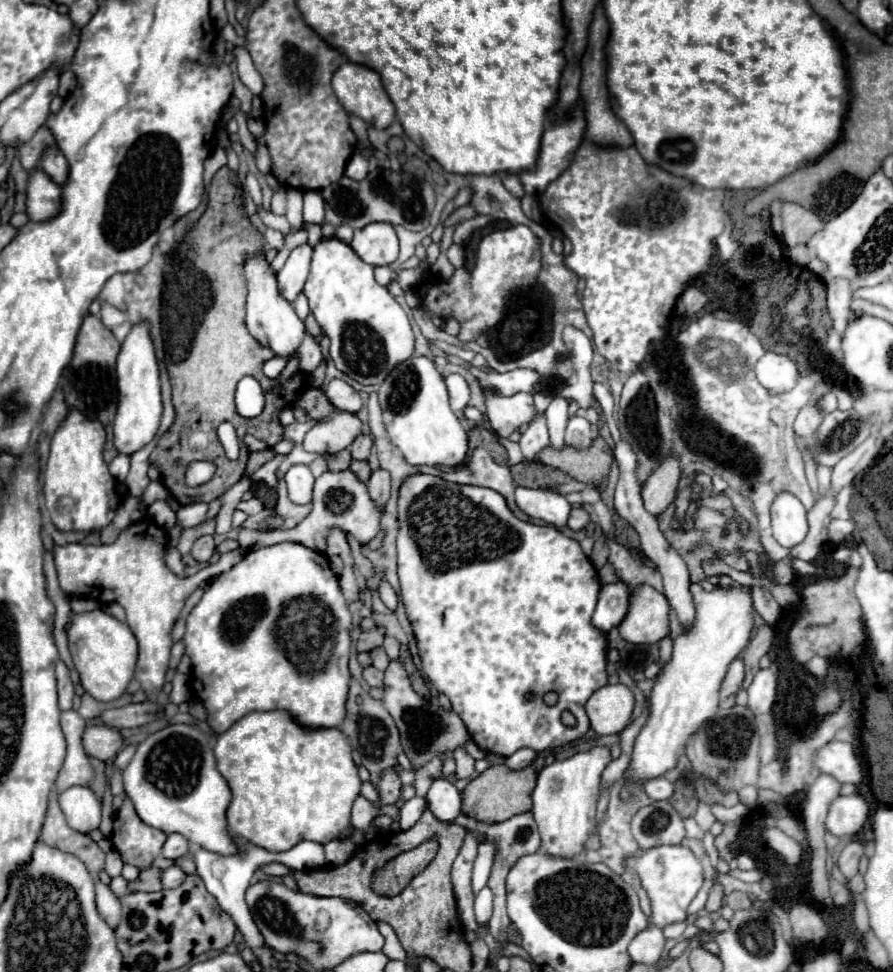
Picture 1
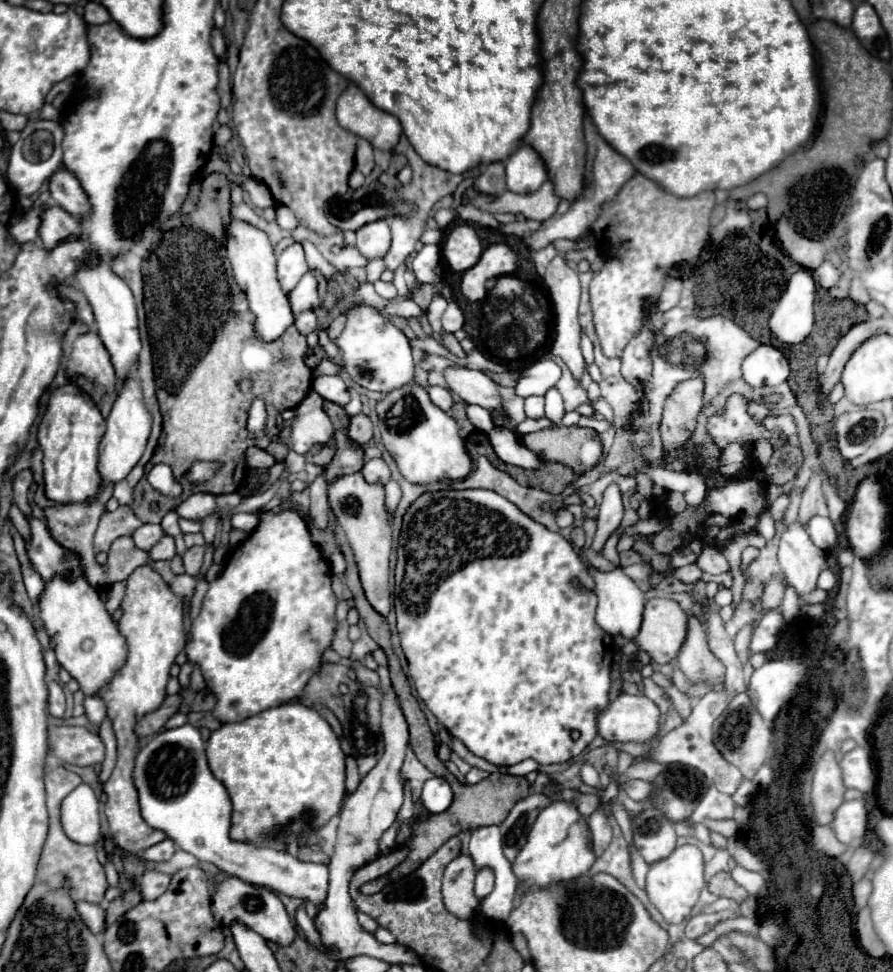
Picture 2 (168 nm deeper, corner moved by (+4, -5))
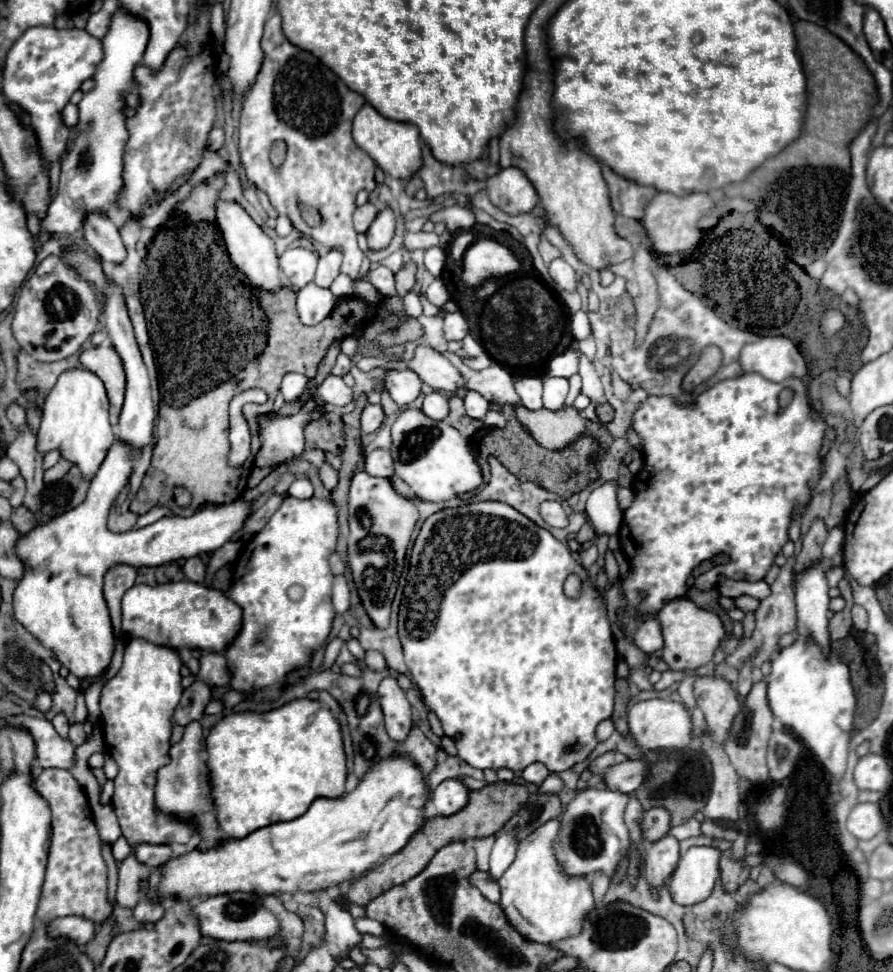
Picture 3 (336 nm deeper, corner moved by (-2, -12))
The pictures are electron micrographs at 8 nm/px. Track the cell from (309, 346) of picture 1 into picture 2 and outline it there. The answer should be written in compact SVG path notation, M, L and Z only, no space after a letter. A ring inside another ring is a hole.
M313 311L301 313L301 317L295 319L295 327L299 329L301 335L309 335L311 331L315 331L315 325L317 325L317 321L315 321L315 313Z

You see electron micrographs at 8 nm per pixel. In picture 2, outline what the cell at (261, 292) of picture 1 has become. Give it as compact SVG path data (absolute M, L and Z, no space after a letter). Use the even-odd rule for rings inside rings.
M233 219L227 227L225 249L227 249L227 257L231 261L231 267L233 267L233 277L235 277L237 285L243 289L243 293L247 295L249 309L255 315L253 327L257 331L257 337L261 341L279 339L287 331L287 327L293 325L295 317L291 313L287 295L281 293L281 287L279 287L279 281L277 281L275 253L273 253L273 247L269 243L269 237L261 229Z

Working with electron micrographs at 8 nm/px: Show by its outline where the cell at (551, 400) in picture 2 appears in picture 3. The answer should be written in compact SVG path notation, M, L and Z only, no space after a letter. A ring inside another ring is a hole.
M559 376L543 378L543 406L545 408L561 408L565 404L569 392L569 380Z

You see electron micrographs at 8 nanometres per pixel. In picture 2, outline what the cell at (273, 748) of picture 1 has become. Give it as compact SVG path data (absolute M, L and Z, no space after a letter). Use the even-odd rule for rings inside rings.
M285 703L265 709L241 723L221 725L207 741L207 759L211 773L225 785L231 803L231 839L241 843L281 841L285 825L309 813L309 829L317 833L331 817L341 811L345 791L345 753L329 723L311 707L303 703Z

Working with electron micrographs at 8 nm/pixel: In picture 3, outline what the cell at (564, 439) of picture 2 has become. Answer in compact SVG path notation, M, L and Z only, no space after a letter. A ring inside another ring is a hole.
M515 406L515 414L523 428L547 450L565 448L587 430L587 420L575 406L563 406L561 410L527 410L525 406Z

